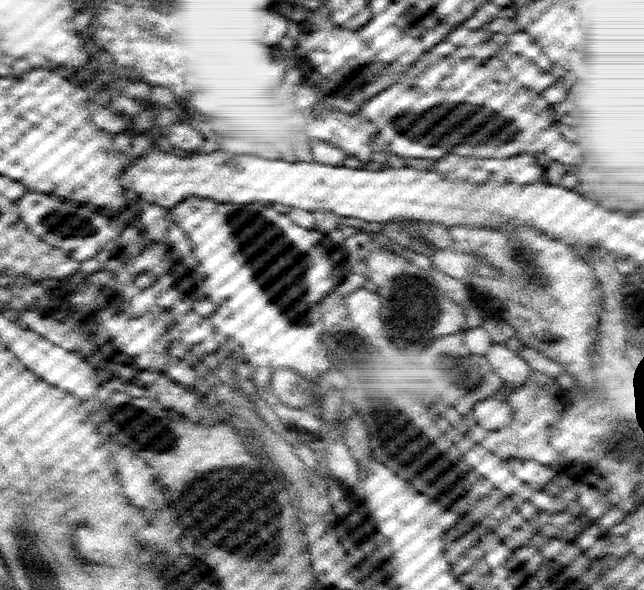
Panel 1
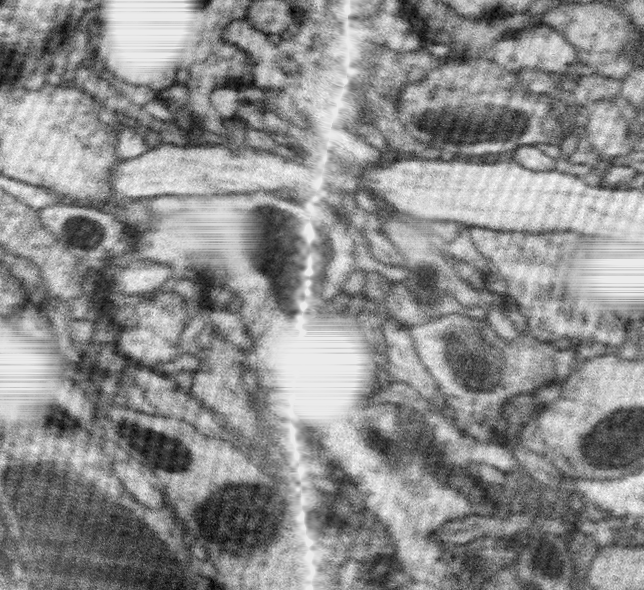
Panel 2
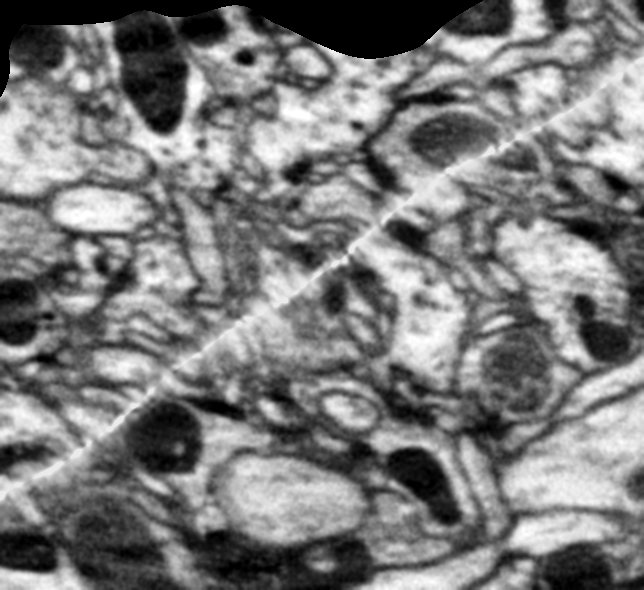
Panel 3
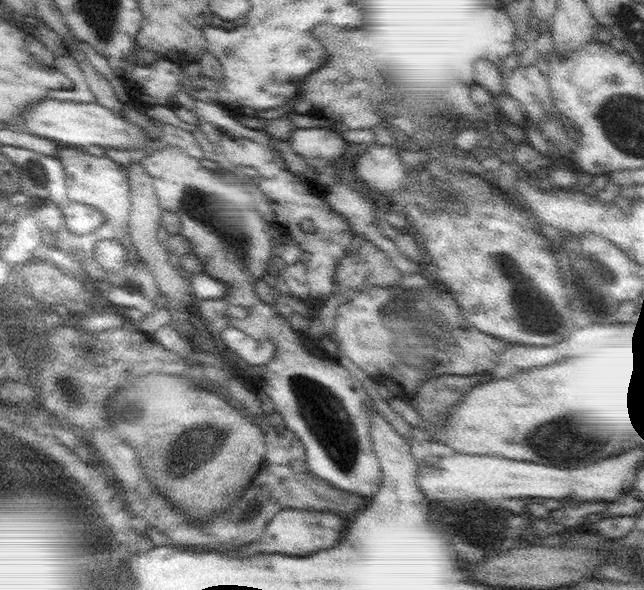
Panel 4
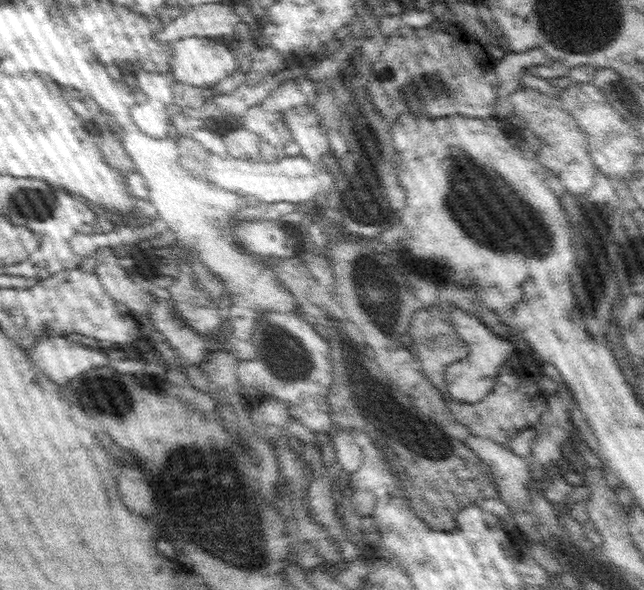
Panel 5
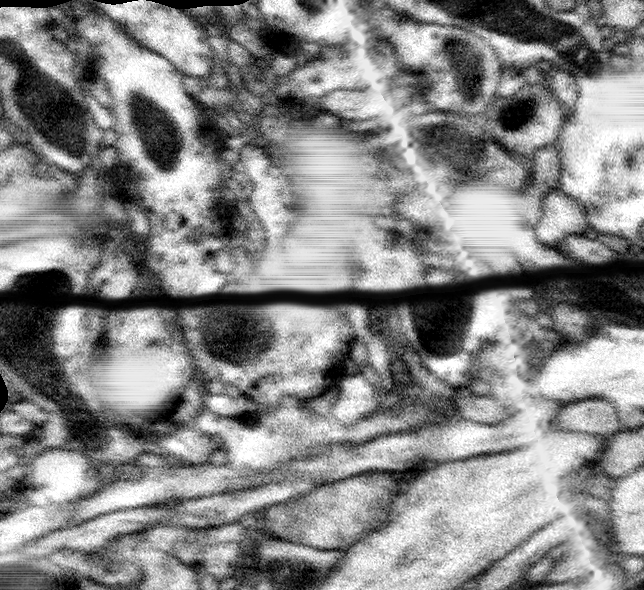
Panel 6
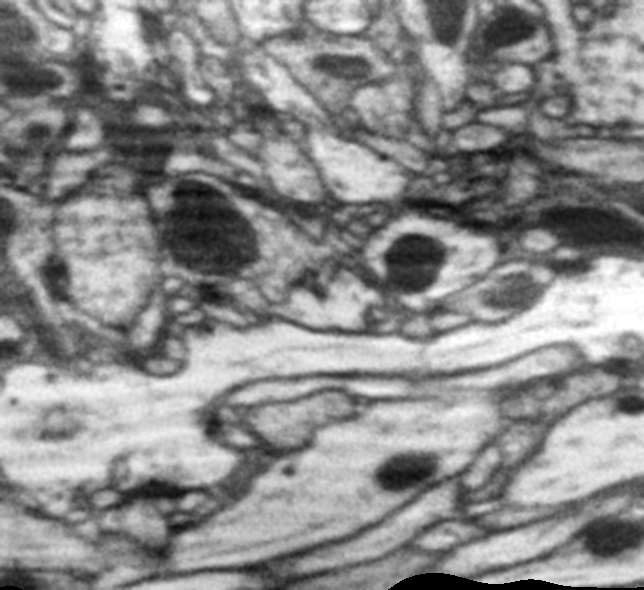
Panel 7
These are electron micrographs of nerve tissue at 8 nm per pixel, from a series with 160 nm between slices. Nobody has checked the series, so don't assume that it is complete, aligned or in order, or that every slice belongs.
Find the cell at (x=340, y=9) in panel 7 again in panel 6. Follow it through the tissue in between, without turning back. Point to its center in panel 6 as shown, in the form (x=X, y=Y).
(x=350, y=105)

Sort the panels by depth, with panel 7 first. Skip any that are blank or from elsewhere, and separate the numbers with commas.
7, 6, 3, 4, 2, 1, 5

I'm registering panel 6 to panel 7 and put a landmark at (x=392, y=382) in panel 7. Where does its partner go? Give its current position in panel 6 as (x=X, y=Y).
(x=444, y=454)

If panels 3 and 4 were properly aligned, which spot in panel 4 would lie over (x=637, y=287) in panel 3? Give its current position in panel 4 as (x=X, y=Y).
(x=555, y=250)

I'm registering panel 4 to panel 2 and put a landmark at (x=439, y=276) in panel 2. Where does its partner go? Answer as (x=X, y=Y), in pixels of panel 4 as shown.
(x=371, y=256)

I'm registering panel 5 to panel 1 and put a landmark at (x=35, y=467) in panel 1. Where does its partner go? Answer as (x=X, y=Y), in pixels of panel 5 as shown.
(x=11, y=453)

